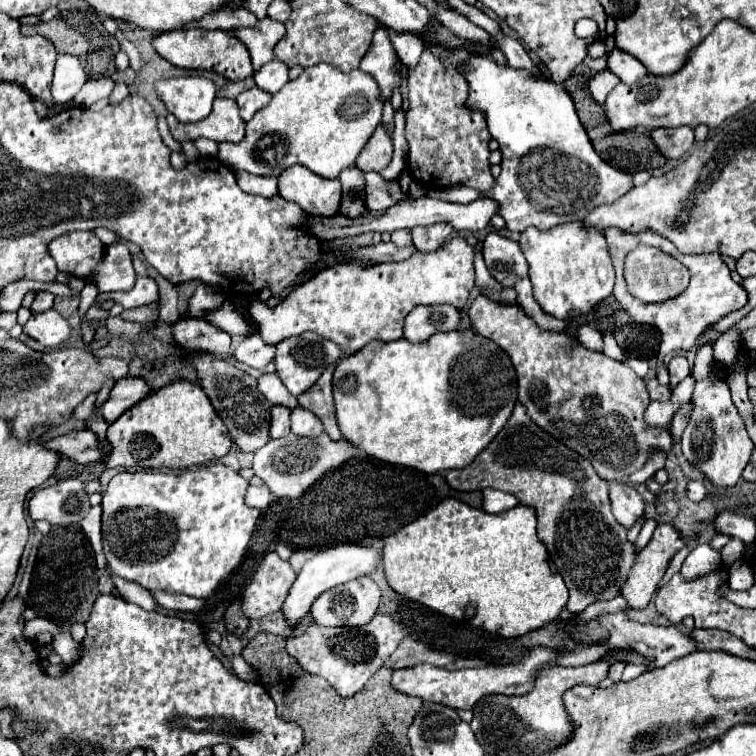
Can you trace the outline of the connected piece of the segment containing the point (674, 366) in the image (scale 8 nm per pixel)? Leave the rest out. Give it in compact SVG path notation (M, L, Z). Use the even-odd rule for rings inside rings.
M674 356L668 364L668 374L670 374L670 390L676 388L688 374L690 374L690 364L684 356Z

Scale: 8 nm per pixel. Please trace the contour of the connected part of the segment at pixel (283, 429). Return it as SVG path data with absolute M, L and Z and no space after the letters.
M284 406L272 408L272 420L270 420L270 438L284 438L290 434L290 410Z

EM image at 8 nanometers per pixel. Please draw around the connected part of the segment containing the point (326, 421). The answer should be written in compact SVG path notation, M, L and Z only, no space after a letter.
M336 364L330 366L330 370L322 372L322 378L318 378L318 382L300 394L298 402L302 408L310 410L312 414L318 414L318 418L324 424L324 432L332 438L332 440L340 440L340 428L336 424L336 414L334 414L334 402L332 402L332 372L334 372Z

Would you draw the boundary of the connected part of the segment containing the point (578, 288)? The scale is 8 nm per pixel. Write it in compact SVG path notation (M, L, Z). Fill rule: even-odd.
M580 222L562 224L554 230L538 230L530 226L520 234L520 248L528 262L534 298L546 314L570 320L590 312L598 302L612 294L614 266L608 256L604 234L582 230Z

